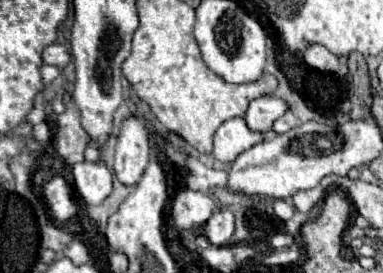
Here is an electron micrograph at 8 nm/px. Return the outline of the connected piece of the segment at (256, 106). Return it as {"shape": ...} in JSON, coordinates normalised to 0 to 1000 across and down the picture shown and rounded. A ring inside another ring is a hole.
{"shape":[[[679,352],[653,374],[648,418],[642,418],[642,454],[653,476],[668,484],[700,484],[710,454],[752,403],[752,374],[731,366],[721,352]]]}

